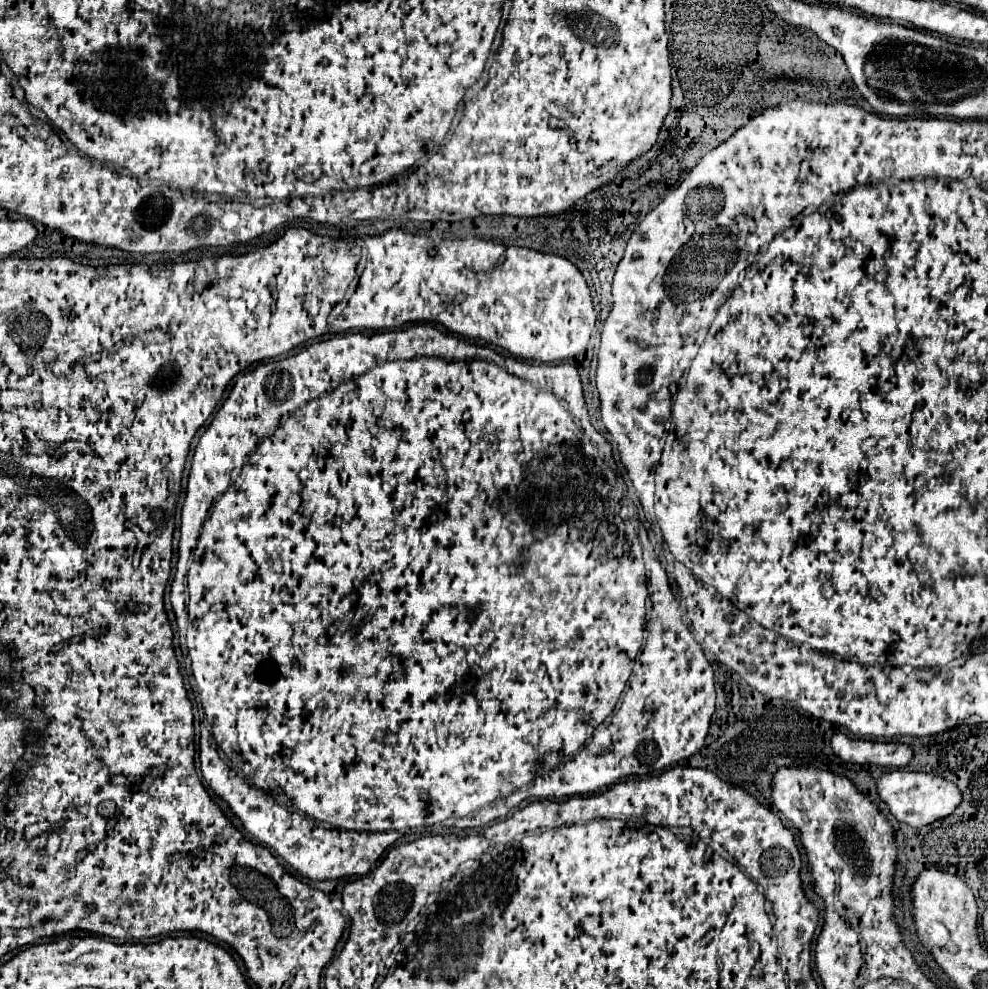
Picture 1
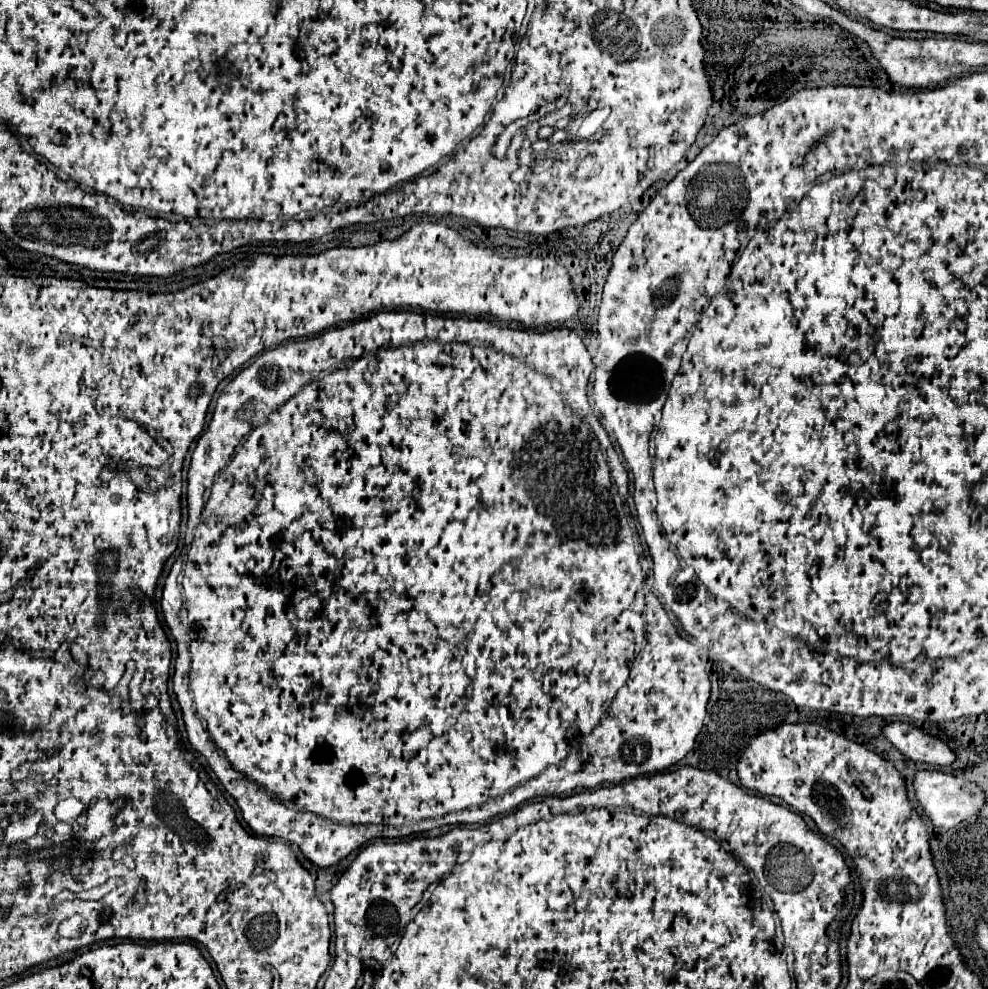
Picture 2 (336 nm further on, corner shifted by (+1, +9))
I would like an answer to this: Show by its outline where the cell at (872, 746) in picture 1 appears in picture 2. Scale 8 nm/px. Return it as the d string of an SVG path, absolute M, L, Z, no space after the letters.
M892 723L884 727L884 737L900 749L912 761L922 761L928 765L952 765L956 753L938 737L910 725L910 723Z

